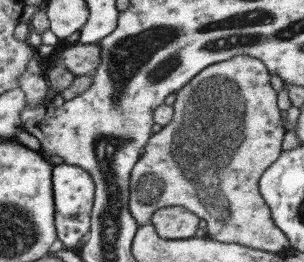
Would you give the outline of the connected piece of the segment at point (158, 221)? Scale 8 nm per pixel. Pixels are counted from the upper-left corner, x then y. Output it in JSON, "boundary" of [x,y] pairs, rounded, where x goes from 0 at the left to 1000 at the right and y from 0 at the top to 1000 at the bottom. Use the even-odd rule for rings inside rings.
{"boundary":[[[566,786],[503,805],[490,847],[503,859],[520,905],[559,912],[632,908],[658,844],[645,817],[622,809],[612,794]]]}

